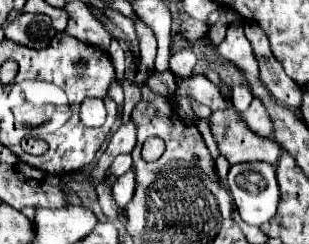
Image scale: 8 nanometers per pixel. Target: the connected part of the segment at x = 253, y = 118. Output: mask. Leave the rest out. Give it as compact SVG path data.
M254 99L250 109L242 113L242 119L246 121L246 125L260 137L272 137L272 121L270 115L266 111L266 107L262 105L260 99Z

